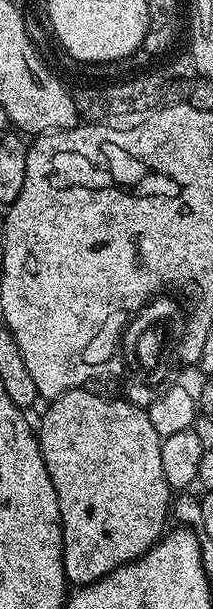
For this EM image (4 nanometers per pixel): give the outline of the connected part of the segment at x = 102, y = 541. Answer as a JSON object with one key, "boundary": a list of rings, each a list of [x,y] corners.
{"boundary":[[[79,389],[66,391],[59,399],[53,400],[51,409],[37,424],[36,434],[38,436],[38,448],[48,469],[48,477],[52,477],[52,485],[56,489],[56,497],[60,501],[60,517],[62,518],[62,552],[64,553],[64,573],[67,584],[85,585],[100,581],[108,573],[112,573],[117,567],[139,559],[148,548],[154,546],[162,538],[167,530],[166,514],[169,516],[172,511],[172,488],[168,481],[164,481],[164,468],[160,466],[160,449],[163,438],[158,435],[156,428],[149,420],[149,413],[146,409],[127,402],[125,398],[105,399],[96,397],[96,393]]]}

